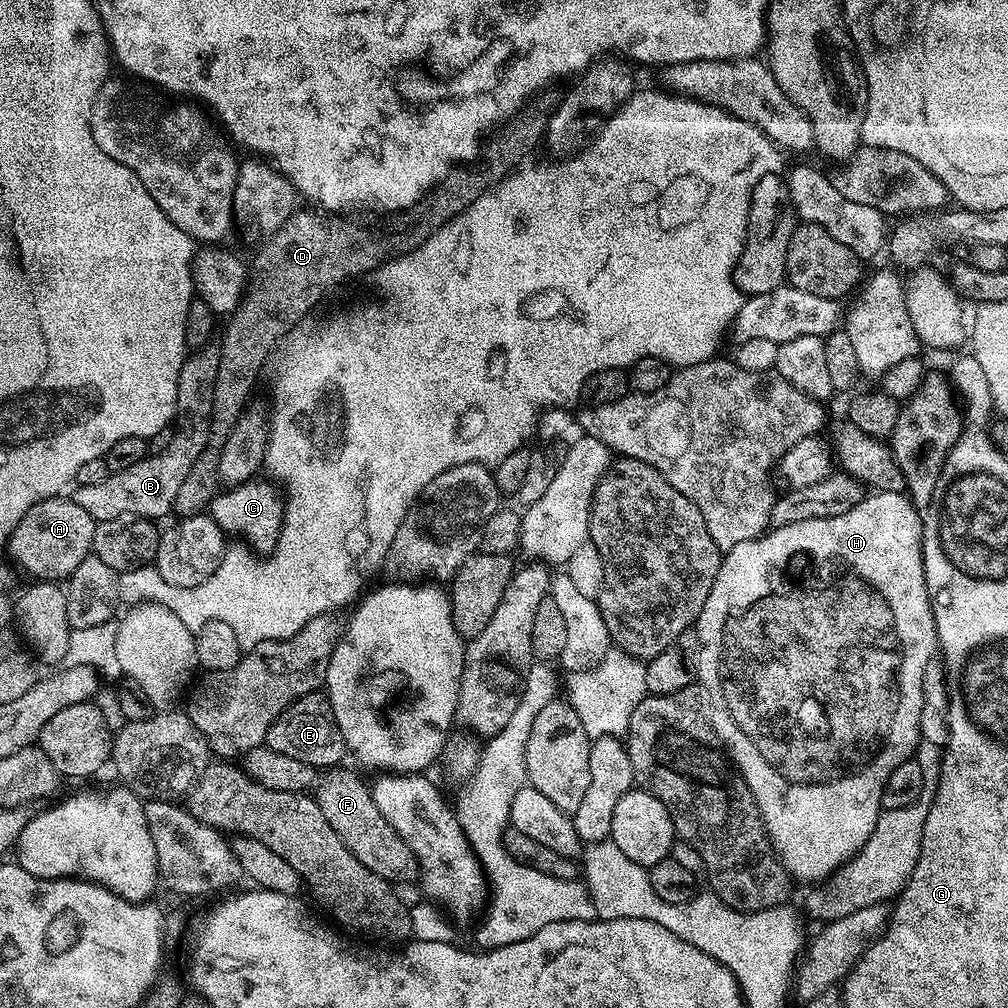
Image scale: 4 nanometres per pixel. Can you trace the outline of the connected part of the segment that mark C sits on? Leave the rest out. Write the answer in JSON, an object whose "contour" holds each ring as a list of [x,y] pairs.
{"contour":[[[253,478],[244,484],[233,484],[217,491],[210,503],[212,520],[225,534],[237,532],[246,541],[247,547],[253,553],[271,553],[280,536],[280,527],[284,521],[284,501],[282,492],[271,479]]]}

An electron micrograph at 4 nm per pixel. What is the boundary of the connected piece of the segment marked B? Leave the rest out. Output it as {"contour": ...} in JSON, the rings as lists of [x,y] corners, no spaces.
{"contour":[[[209,346],[195,349],[185,355],[184,365],[180,368],[176,383],[176,411],[174,413],[174,431],[170,442],[162,452],[149,454],[142,462],[134,462],[130,470],[109,472],[102,482],[94,486],[79,486],[70,498],[94,521],[119,521],[128,518],[133,512],[136,518],[154,518],[173,511],[172,503],[178,498],[178,489],[190,466],[198,462],[198,454],[208,444],[210,422],[212,421],[212,403],[214,402],[214,378],[218,378],[219,347]]]}

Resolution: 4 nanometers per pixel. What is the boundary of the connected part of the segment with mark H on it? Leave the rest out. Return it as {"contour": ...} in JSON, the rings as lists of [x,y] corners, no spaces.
{"contour":[[[873,491],[871,494],[865,495],[864,499],[858,502],[858,506],[854,506],[854,510],[846,510],[846,514],[838,514],[834,518],[810,518],[806,522],[794,522],[790,526],[772,528],[754,540],[738,542],[738,546],[727,549],[723,553],[718,578],[714,578],[714,586],[710,590],[710,598],[706,598],[706,606],[702,606],[700,619],[694,625],[694,633],[696,632],[697,636],[695,639],[698,641],[698,684],[702,689],[703,699],[706,701],[706,715],[732,763],[736,765],[740,775],[744,777],[746,786],[752,791],[752,797],[760,811],[760,817],[764,823],[764,829],[768,832],[772,848],[776,851],[776,856],[793,881],[800,883],[801,880],[804,884],[812,884],[815,880],[827,881],[832,873],[856,856],[858,850],[862,850],[862,846],[866,846],[866,838],[870,838],[870,834],[874,834],[874,826],[882,811],[880,803],[882,802],[882,790],[886,786],[886,778],[890,778],[890,774],[894,774],[894,770],[898,766],[902,766],[902,762],[913,759],[916,745],[922,739],[920,734],[922,674],[926,674],[926,662],[930,662],[938,652],[934,614],[931,603],[929,603],[930,597],[924,573],[924,550],[923,547],[918,546],[918,542],[923,541],[923,538],[924,521],[918,515],[918,509],[912,505],[911,499],[904,492]]]}

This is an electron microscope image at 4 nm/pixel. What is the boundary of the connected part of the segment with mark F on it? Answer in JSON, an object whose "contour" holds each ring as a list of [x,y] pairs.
{"contour":[[[343,767],[327,769],[319,777],[314,788],[314,799],[322,810],[322,818],[330,822],[330,830],[342,838],[346,850],[383,880],[397,882],[396,880],[415,881],[418,876],[416,859],[406,846],[406,842],[396,833],[394,826],[382,818],[378,806],[372,797],[372,789],[367,783],[363,784],[352,772],[343,772]]]}

